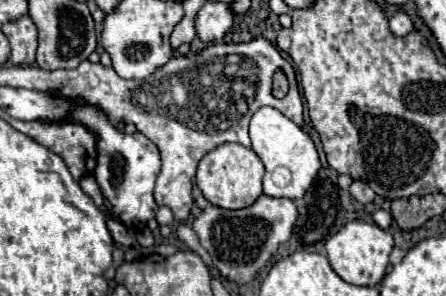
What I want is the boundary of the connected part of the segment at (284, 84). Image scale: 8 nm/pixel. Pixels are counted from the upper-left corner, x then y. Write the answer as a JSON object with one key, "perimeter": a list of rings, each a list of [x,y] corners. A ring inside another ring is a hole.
{"perimeter":[[[278,70],[276,74],[274,74],[274,96],[278,96],[278,98],[282,98],[284,94],[288,92],[288,80],[286,80],[286,76],[284,76],[284,72],[282,70]]]}

